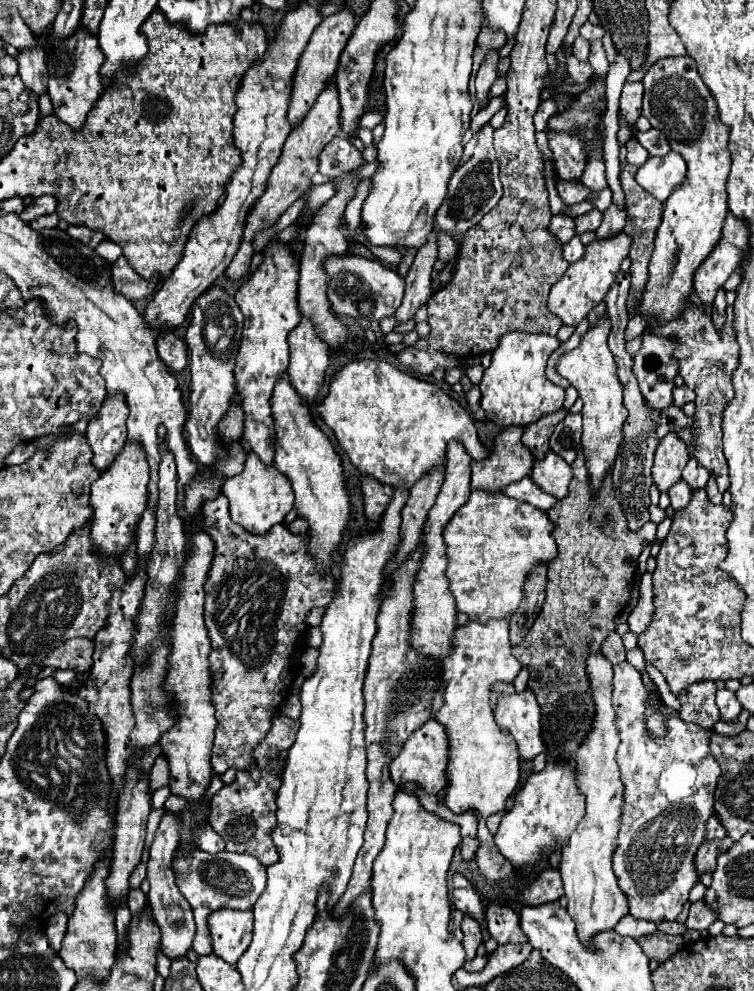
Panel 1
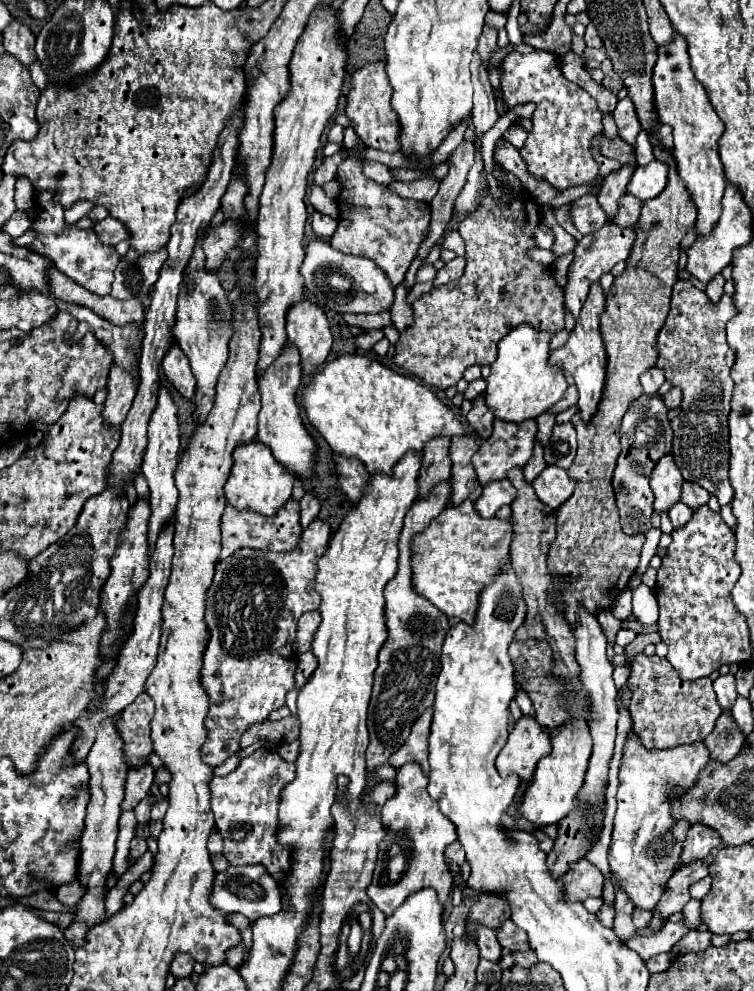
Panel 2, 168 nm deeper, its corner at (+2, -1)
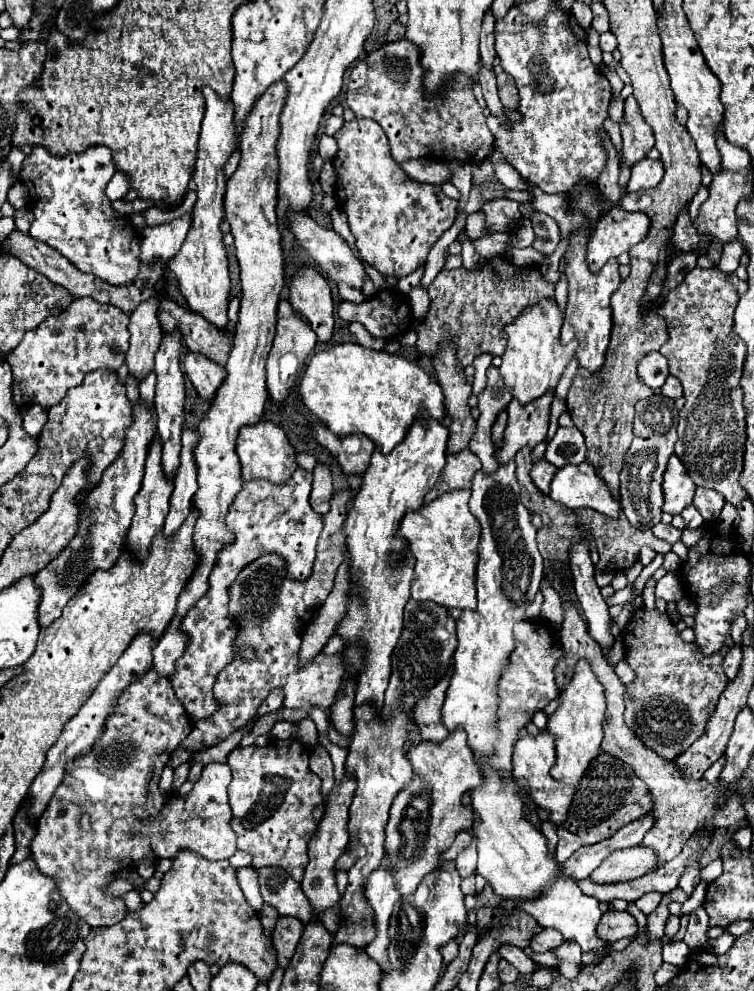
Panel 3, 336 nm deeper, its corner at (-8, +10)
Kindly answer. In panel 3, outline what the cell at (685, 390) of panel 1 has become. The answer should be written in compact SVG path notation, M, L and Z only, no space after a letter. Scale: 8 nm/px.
M668 375L668 379L666 379L666 383L662 385L662 393L666 395L666 397L670 397L670 399L678 399L678 397L682 397L682 385L680 385L680 381L676 379L676 377L672 377L672 375Z

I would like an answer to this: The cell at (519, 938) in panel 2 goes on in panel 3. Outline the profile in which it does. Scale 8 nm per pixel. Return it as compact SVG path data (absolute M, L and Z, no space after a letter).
M540 929L536 935L530 939L530 949L532 951L548 951L556 945L560 945L564 939L556 929Z

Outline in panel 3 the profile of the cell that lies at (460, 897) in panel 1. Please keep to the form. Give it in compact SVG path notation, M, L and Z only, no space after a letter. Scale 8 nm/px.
M502 945L500 949L498 949L498 953L504 957L504 959L508 959L520 973L530 973L532 969L534 969L534 961L520 949L520 947L516 947L516 945Z

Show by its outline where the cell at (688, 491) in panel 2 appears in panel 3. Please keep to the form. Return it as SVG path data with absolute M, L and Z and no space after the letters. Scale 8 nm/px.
M698 487L696 495L694 495L694 507L702 513L702 517L706 521L718 519L722 507L724 507L724 497L722 493L714 491L714 489L706 489L706 487Z

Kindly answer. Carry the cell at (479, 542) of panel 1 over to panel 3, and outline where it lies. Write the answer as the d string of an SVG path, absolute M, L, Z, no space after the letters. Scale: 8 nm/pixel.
M470 489L448 491L434 499L430 505L422 505L418 511L406 511L400 523L400 535L408 539L410 551L416 557L412 597L418 601L436 601L446 609L474 609L476 589L474 573L478 567L478 541L480 525L478 519L468 511Z

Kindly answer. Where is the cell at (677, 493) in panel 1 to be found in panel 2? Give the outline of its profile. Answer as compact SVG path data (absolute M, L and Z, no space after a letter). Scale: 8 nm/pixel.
M678 502L678 504L674 504L674 506L670 508L668 516L670 516L670 520L672 520L672 526L674 526L674 528L680 528L680 526L684 526L684 524L692 518L692 510L690 510L684 502Z

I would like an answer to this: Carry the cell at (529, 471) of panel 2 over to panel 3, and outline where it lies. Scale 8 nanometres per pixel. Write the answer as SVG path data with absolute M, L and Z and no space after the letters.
M540 459L540 461L536 461L536 463L534 463L534 467L532 467L532 473L530 473L530 475L532 475L534 485L536 485L542 493L548 493L548 485L550 485L550 481L552 481L554 473L556 473L554 465L550 465L546 459Z

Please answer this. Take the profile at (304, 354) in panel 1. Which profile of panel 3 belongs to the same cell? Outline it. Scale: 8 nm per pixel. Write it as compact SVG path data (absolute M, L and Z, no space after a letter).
M302 269L290 283L290 305L308 319L318 341L328 341L334 331L334 301L330 285L312 269Z

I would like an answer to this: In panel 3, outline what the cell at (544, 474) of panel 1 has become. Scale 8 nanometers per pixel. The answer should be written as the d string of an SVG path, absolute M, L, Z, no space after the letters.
M590 463L566 465L556 471L550 483L550 499L570 507L590 507L608 517L618 517L618 501L612 499L606 485L596 477Z

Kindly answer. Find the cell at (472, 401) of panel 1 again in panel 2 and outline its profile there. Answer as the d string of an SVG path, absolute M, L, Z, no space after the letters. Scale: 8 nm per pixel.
M478 398L472 402L472 410L468 414L470 426L480 434L480 438L488 438L492 434L492 424L494 424L494 412L486 406L484 398Z

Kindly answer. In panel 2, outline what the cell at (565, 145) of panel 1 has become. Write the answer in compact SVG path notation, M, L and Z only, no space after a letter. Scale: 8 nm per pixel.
M534 50L532 54L510 52L500 64L500 74L502 94L508 108L528 102L536 104L530 118L532 130L520 148L528 172L556 190L592 182L600 168L592 156L592 142L602 132L602 112L598 110L596 100L578 84L566 80L560 58L548 50Z

